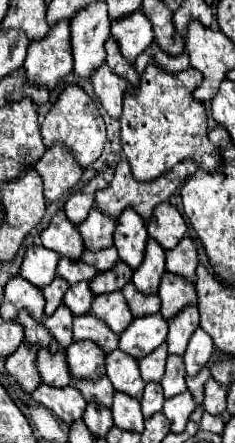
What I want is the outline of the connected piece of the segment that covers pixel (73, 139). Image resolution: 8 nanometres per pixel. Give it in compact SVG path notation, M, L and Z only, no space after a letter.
M77 85L65 87L65 91L59 95L57 103L51 107L51 111L47 113L47 117L41 125L41 135L43 135L45 147L53 147L55 143L63 143L73 153L75 161L83 169L93 165L99 159L99 155L103 153L103 147L105 147L103 117L99 113L97 105L93 103L93 99Z

